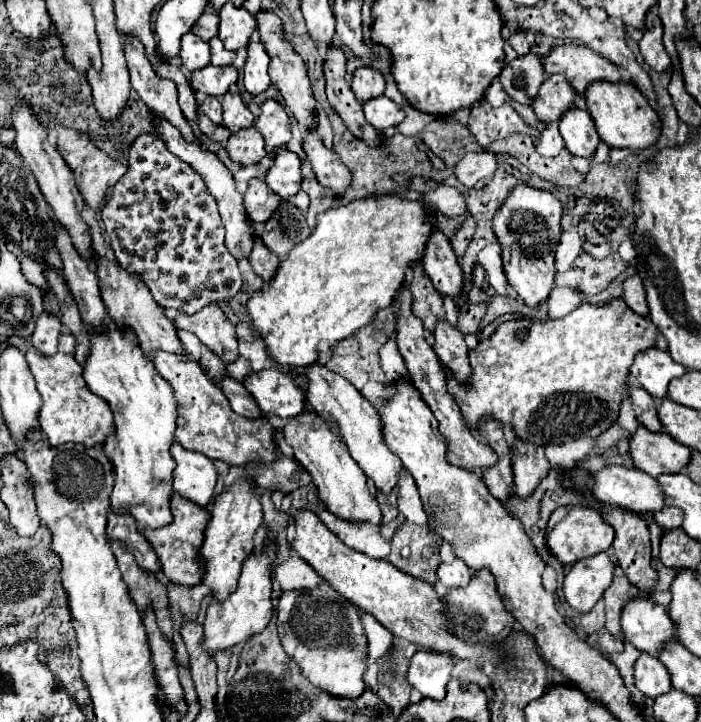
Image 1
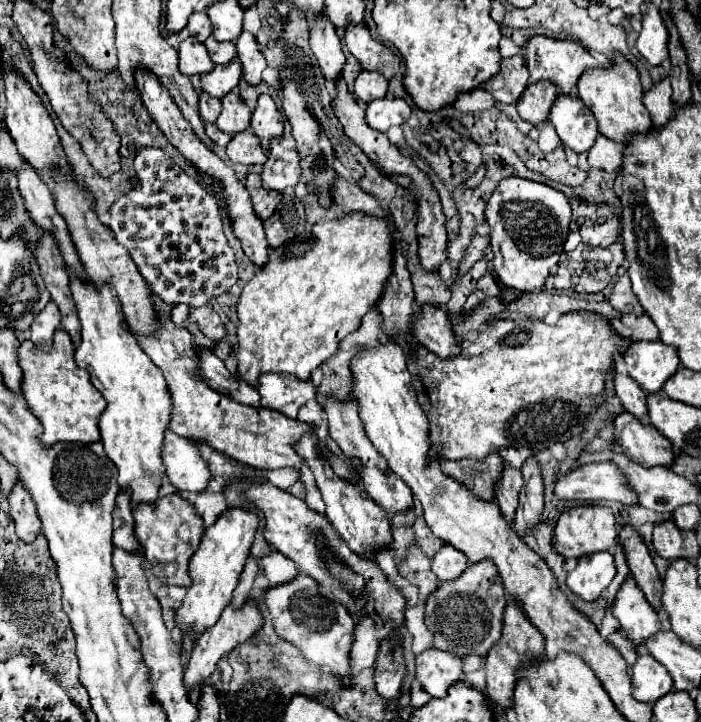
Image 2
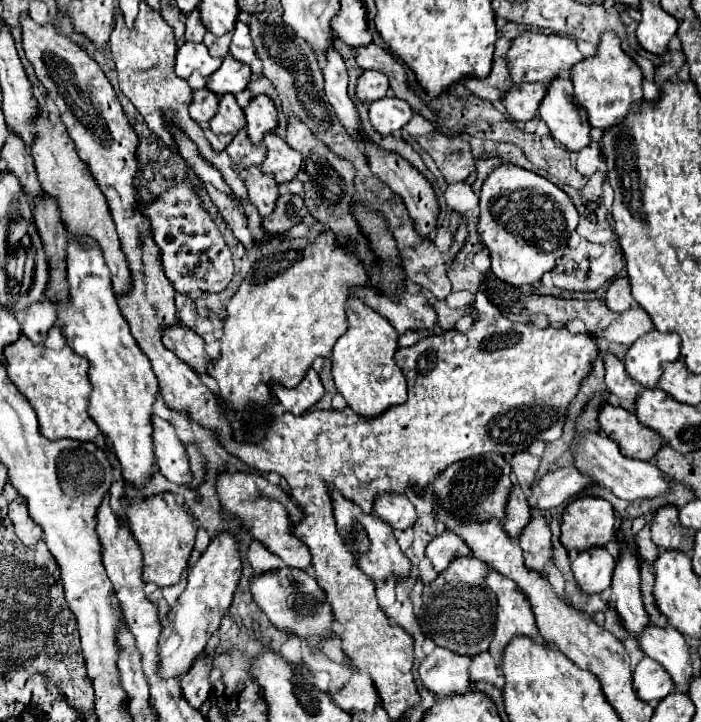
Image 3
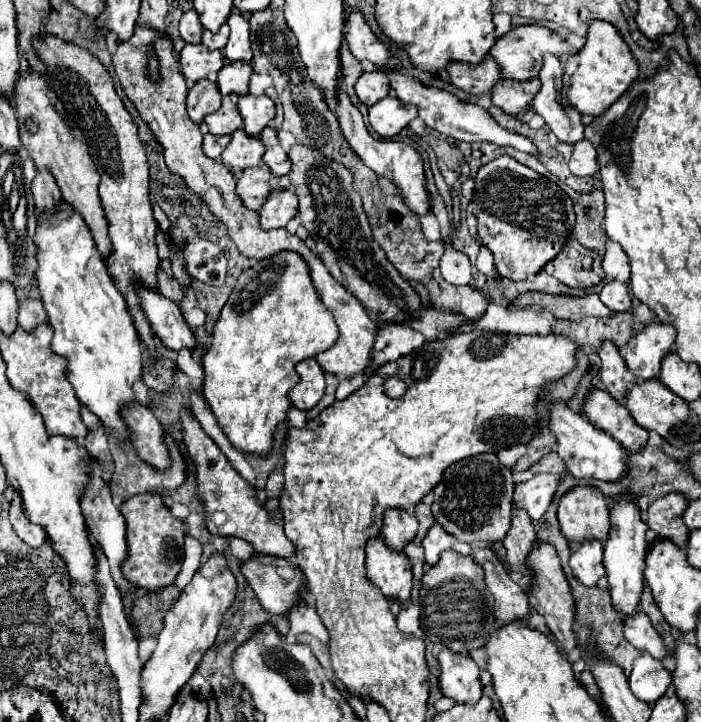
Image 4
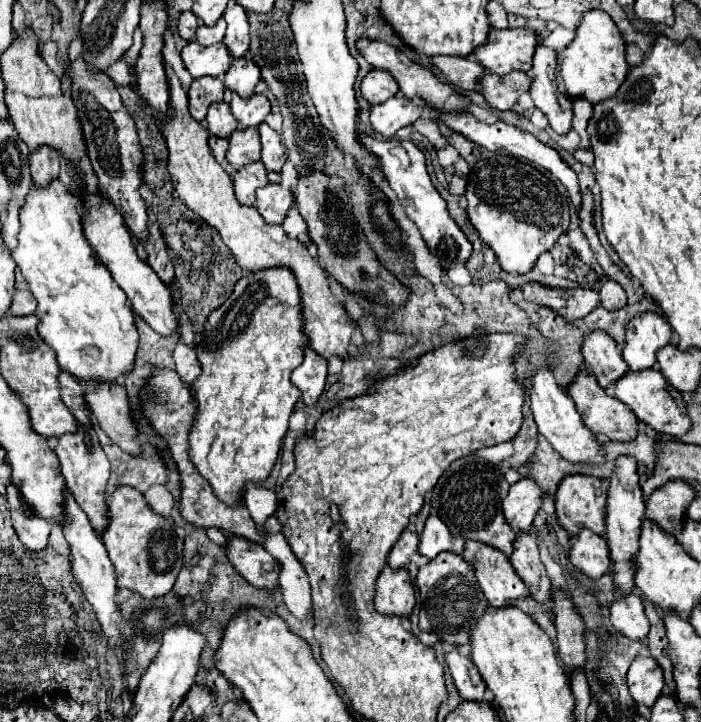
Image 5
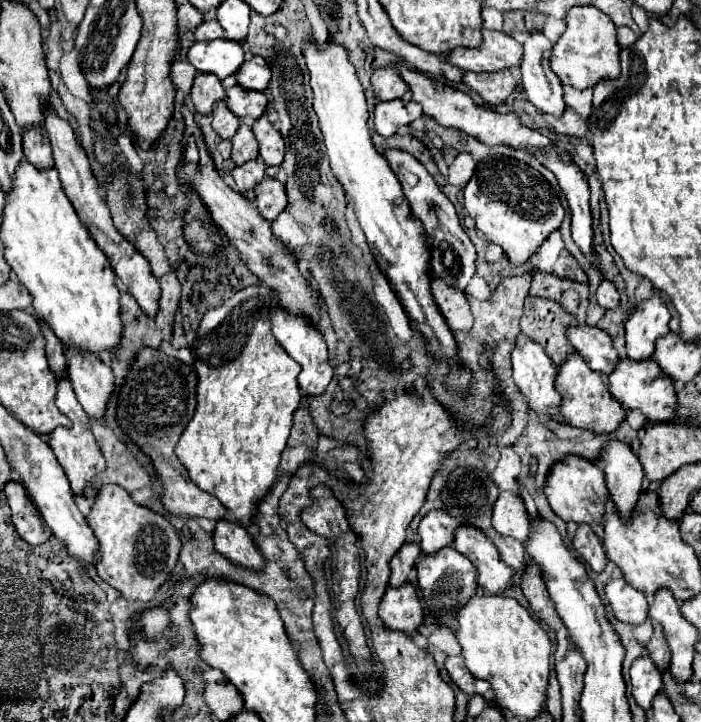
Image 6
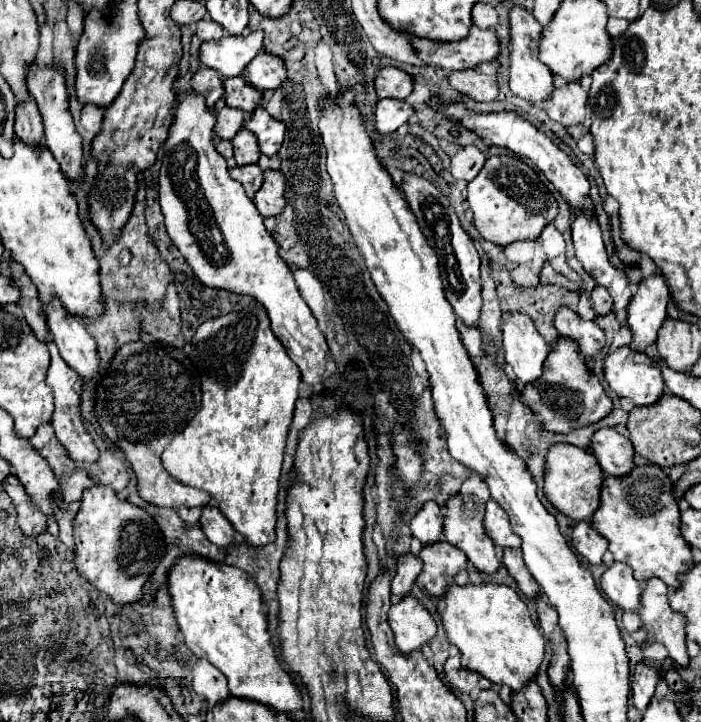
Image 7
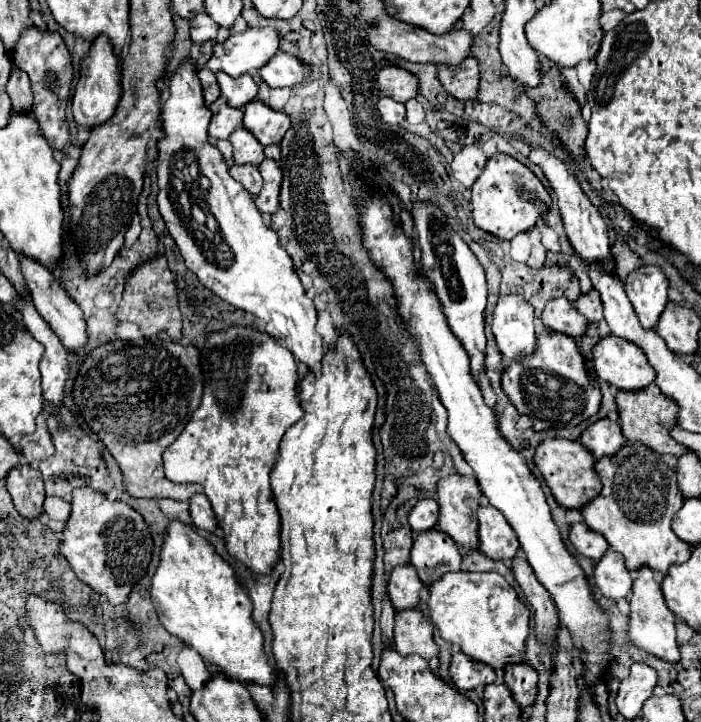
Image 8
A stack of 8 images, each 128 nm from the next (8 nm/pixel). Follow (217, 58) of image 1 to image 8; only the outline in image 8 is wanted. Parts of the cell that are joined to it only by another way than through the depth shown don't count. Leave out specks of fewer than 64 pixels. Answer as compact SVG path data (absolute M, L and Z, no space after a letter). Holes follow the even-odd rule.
M200 12L198 16L194 16L194 18L190 20L190 36L192 36L192 42L216 40L218 28L220 28L220 26L218 26L206 12Z

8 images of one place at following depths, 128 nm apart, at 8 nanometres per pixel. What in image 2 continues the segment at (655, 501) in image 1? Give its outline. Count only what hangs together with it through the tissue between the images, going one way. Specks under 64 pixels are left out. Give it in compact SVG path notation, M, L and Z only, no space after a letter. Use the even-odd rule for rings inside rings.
M612 462L584 464L556 482L554 490L564 500L616 500L636 506L638 496L626 476Z

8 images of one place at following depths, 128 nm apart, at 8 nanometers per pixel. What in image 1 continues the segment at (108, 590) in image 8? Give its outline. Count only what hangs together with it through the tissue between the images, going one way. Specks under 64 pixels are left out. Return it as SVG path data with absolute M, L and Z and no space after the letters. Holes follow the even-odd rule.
M174 494L172 496L172 514L174 514L174 522L170 526L164 526L160 530L148 528L148 530L144 530L144 536L152 544L154 552L158 554L158 558L162 562L162 572L172 582L178 582L178 584L184 584L184 586L196 586L196 584L202 582L202 574L204 574L200 548L202 548L202 542L204 542L204 530L208 526L210 512L204 510L202 506L190 502L184 496Z

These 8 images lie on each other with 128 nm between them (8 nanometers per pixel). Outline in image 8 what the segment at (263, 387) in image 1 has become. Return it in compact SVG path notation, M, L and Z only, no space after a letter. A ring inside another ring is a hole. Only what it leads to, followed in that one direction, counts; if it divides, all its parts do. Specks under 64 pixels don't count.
M184 60L178 72L170 78L170 98L162 102L164 138L158 144L158 208L166 222L166 228L180 248L186 268L192 270L198 280L228 304L242 308L264 322L264 330L272 334L282 346L286 346L298 362L304 362L314 374L320 374L320 362L324 358L322 338L316 332L316 308L304 294L304 286L292 266L290 256L280 246L276 232L264 226L264 220L244 186L230 174L220 152L208 142L210 110L204 104L202 86L196 76L192 60Z

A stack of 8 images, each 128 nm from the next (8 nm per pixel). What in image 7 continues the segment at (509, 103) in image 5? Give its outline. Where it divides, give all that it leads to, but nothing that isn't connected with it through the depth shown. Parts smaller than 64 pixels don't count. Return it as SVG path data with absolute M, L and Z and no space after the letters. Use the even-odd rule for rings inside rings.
M484 62L476 68L458 70L450 74L450 84L476 102L492 102L498 98L498 68L498 62Z

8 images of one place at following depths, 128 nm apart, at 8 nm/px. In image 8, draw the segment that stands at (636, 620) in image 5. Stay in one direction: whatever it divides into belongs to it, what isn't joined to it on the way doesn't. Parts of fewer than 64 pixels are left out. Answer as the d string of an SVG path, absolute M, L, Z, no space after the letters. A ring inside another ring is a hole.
M604 418L588 426L580 442L594 454L596 460L600 460L600 456L614 456L626 444L626 438L618 422L614 424L612 420ZM608 550L604 558L596 562L594 584L610 600L628 598L632 594L632 576L618 552Z

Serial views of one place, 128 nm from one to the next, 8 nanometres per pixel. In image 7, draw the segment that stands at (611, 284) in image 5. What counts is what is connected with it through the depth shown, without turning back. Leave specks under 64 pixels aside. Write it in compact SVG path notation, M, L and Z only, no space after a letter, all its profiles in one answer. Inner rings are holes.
M596 286L592 292L592 306L598 312L598 316L604 316L612 310L612 298L608 296L608 290L604 286Z

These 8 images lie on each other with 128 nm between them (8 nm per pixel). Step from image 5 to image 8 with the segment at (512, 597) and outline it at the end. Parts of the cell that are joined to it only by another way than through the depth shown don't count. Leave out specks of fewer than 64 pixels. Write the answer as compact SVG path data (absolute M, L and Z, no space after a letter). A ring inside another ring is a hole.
M454 474L454 476L442 478L438 482L438 490L436 490L436 500L440 504L438 528L444 534L448 534L464 550L478 550L478 520L476 520L476 512L480 508L480 498L482 498L482 492L478 488L476 478Z

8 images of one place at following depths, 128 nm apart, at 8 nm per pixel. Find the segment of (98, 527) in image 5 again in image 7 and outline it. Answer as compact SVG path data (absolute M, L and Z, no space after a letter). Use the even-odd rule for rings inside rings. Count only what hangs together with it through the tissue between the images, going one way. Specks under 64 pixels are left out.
M48 342L48 350L50 350L50 368L48 368L48 380L46 382L48 382L48 386L54 392L56 410L54 410L52 426L54 426L56 438L66 448L68 456L74 462L78 462L78 460L82 460L82 462L96 462L98 460L98 448L94 446L92 436L86 432L86 428L82 424L82 416L80 416L80 392L76 390L78 374L72 368L68 368L68 364L60 358L58 348L56 348L54 342Z

